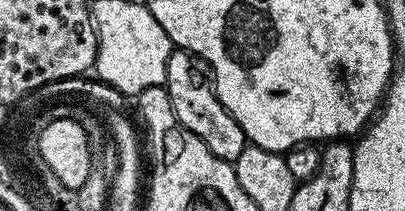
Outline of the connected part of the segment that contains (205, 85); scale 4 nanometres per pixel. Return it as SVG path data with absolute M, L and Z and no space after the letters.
M176 48L170 54L166 66L165 85L170 94L172 109L181 126L197 136L208 147L210 154L229 162L236 161L238 154L242 154L246 146L244 131L216 96L212 67L193 52Z

